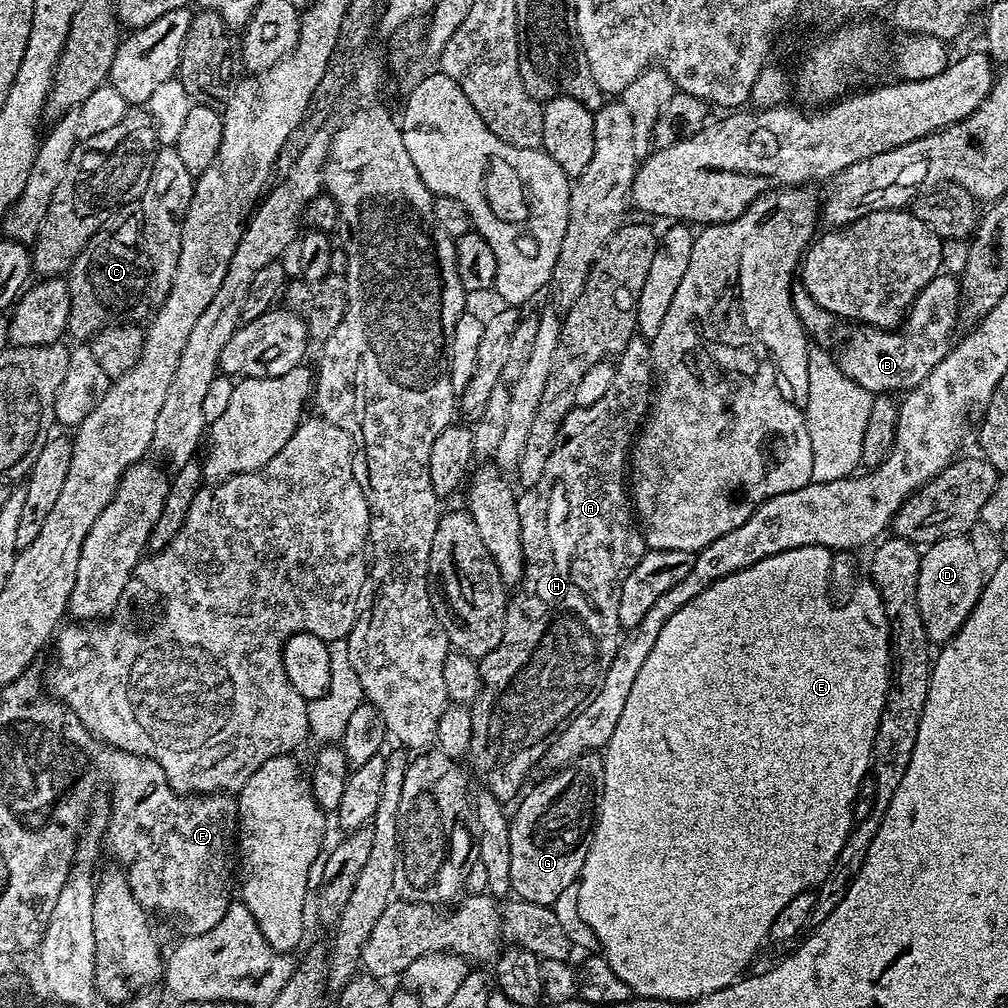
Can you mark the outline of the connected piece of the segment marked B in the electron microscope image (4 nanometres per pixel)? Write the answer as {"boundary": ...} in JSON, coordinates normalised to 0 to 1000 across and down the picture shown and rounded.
{"boundary":[[[943,272],[929,274],[911,292],[892,325],[846,324],[846,329],[838,335],[837,342],[831,348],[835,371],[866,391],[902,389],[911,383],[911,379],[915,379],[915,375],[919,375],[919,371],[923,371],[923,367],[927,367],[927,363],[931,363],[931,359],[935,359],[935,355],[938,355],[949,332],[951,312],[951,277]]]}

